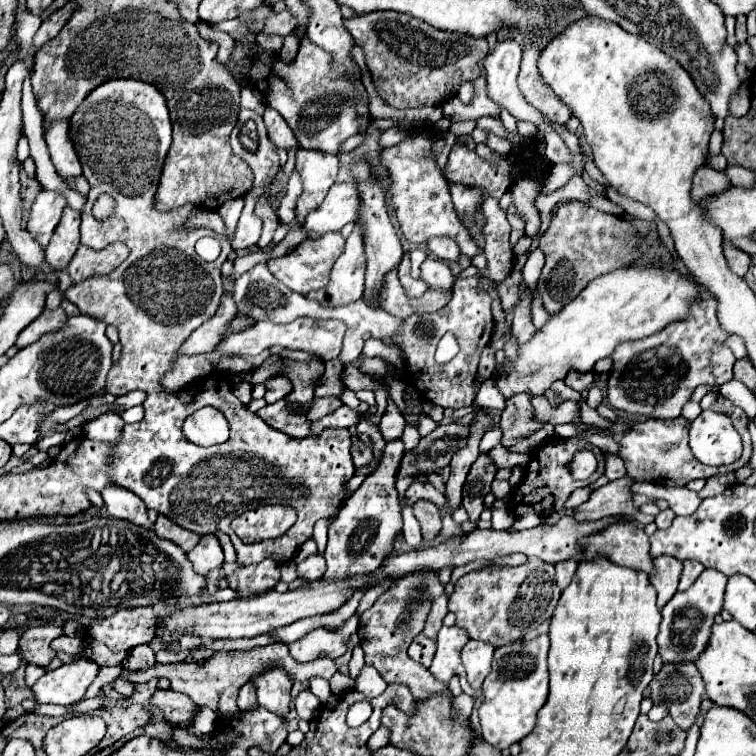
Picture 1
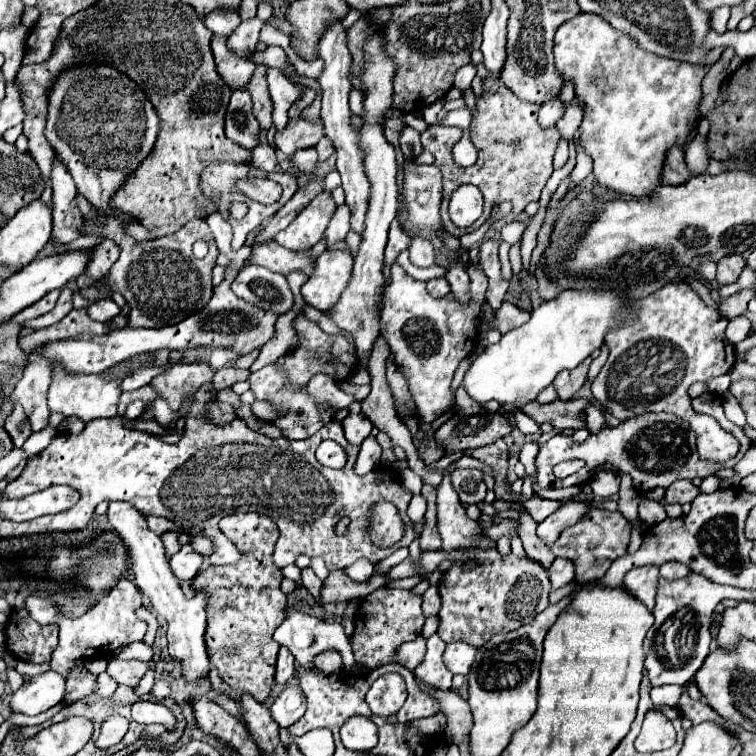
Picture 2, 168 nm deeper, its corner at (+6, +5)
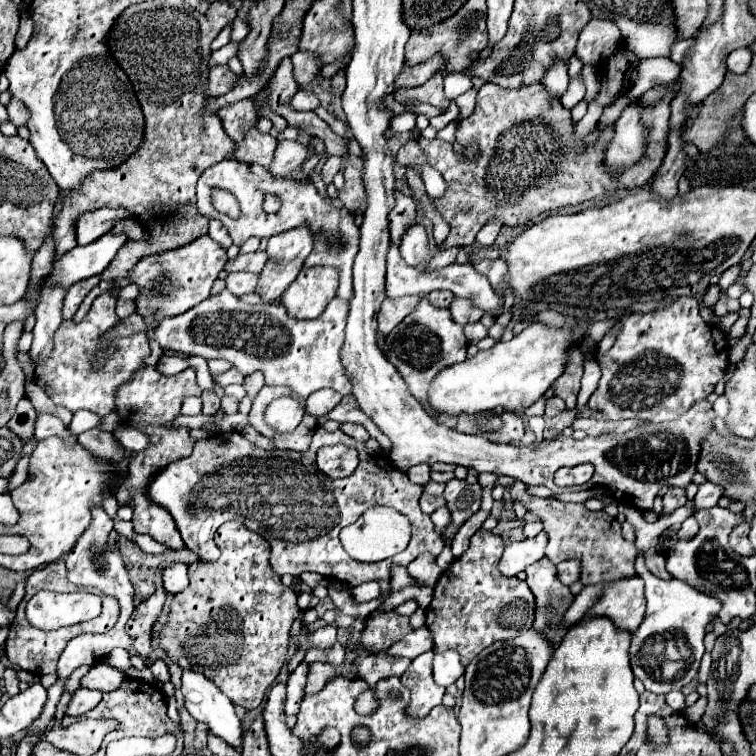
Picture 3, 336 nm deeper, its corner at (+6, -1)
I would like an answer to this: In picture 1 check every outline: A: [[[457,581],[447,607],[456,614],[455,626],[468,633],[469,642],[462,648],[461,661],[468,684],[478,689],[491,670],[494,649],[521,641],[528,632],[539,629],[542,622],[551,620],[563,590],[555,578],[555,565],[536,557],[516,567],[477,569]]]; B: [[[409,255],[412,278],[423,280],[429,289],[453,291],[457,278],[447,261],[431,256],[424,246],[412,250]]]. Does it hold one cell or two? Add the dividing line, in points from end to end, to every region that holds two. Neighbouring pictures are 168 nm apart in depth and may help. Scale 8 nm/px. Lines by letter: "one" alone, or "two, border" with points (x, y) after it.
A: two, border (469, 639), (485, 641), (494, 648)
B: two, border (428, 252), (419, 265), (421, 278)

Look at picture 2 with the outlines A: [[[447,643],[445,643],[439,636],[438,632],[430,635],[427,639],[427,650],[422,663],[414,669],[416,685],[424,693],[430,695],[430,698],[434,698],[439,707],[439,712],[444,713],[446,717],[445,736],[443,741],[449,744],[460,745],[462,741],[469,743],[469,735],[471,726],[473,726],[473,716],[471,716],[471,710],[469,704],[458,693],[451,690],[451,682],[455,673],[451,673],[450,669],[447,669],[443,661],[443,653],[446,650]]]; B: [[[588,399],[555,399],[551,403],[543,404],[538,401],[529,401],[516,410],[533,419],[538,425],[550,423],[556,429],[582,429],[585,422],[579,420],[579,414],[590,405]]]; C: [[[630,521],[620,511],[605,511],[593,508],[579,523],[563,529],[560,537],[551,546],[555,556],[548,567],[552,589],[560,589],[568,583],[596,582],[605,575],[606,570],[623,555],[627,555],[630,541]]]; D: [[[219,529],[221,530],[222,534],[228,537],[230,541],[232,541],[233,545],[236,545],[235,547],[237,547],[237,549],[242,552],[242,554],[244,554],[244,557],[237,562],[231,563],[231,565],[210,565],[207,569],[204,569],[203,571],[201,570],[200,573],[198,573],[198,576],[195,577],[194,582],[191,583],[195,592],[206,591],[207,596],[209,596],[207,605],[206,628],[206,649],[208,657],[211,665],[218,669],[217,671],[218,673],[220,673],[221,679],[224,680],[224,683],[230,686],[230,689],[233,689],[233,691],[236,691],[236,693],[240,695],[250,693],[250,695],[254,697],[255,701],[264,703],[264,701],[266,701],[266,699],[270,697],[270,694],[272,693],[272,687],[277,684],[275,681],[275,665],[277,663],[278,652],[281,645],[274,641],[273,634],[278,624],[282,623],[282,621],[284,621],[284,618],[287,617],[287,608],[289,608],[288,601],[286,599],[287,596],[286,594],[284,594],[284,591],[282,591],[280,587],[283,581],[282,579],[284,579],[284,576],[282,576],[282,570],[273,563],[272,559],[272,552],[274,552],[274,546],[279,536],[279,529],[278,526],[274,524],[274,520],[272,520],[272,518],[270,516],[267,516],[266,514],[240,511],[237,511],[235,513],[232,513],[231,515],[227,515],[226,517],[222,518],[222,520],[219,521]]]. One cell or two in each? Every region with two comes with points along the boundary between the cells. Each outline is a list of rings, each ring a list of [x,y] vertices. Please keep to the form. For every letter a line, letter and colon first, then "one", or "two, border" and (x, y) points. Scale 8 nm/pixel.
A: two, border (415, 678), (420, 679), (429, 687), (450, 689)
B: one
C: two, border (555, 557), (565, 557), (574, 565), (575, 580)
D: one

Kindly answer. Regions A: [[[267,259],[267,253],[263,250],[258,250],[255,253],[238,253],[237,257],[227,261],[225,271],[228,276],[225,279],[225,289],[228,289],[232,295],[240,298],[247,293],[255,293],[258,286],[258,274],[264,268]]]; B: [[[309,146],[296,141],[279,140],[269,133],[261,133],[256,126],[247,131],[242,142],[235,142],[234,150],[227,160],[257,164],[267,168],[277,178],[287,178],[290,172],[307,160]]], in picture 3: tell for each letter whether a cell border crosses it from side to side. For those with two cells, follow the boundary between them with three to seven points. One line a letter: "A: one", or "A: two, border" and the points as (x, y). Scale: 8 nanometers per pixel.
A: two, border (228, 274), (231, 271), (249, 271), (257, 274)
B: two, border (280, 140), (275, 146), (269, 165), (266, 167)

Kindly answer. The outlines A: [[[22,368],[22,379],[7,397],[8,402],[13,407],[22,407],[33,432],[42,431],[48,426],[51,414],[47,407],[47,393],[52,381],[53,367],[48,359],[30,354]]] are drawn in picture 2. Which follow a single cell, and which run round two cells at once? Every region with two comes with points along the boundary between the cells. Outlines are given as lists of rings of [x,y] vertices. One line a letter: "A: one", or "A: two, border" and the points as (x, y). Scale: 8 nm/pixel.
A: one

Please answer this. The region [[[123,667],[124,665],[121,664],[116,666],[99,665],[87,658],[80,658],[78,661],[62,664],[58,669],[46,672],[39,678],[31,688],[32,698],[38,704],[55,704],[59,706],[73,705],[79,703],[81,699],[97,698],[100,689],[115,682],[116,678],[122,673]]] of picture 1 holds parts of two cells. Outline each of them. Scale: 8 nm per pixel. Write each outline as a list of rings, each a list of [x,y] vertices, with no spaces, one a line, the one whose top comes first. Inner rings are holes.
[[[87,658],[62,664],[39,678],[31,688],[32,698],[38,704],[69,706],[79,703],[97,678],[98,669],[99,664]]]
[[[121,664],[116,666],[99,665],[97,678],[88,686],[83,699],[97,698],[100,689],[115,682],[116,678],[122,673],[123,667],[124,665]]]

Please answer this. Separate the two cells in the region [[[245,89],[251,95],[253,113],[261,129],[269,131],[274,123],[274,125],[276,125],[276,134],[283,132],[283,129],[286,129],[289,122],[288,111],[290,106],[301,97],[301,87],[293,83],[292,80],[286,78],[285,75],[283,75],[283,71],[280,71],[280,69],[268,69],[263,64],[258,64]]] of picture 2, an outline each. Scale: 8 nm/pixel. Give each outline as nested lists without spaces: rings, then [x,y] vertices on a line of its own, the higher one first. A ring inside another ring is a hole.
[[[258,64],[245,89],[251,95],[253,113],[261,129],[269,131],[273,124],[273,104],[266,79],[266,70],[267,67]]]
[[[280,69],[266,70],[266,79],[273,104],[273,123],[276,134],[283,132],[289,122],[290,106],[301,97],[301,87],[283,75]]]

